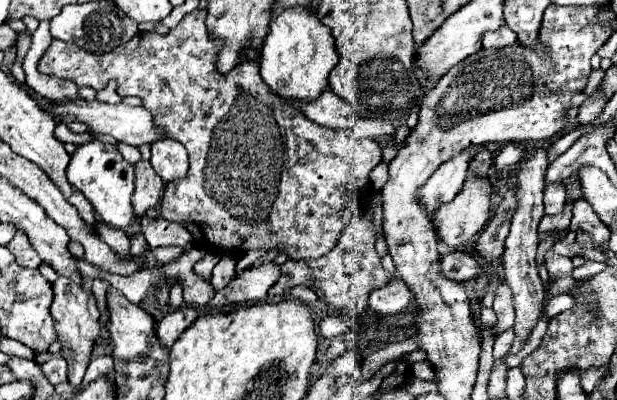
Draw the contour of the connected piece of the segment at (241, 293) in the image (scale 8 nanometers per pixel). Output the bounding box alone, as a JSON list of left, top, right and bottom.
[208,260,280,306]

